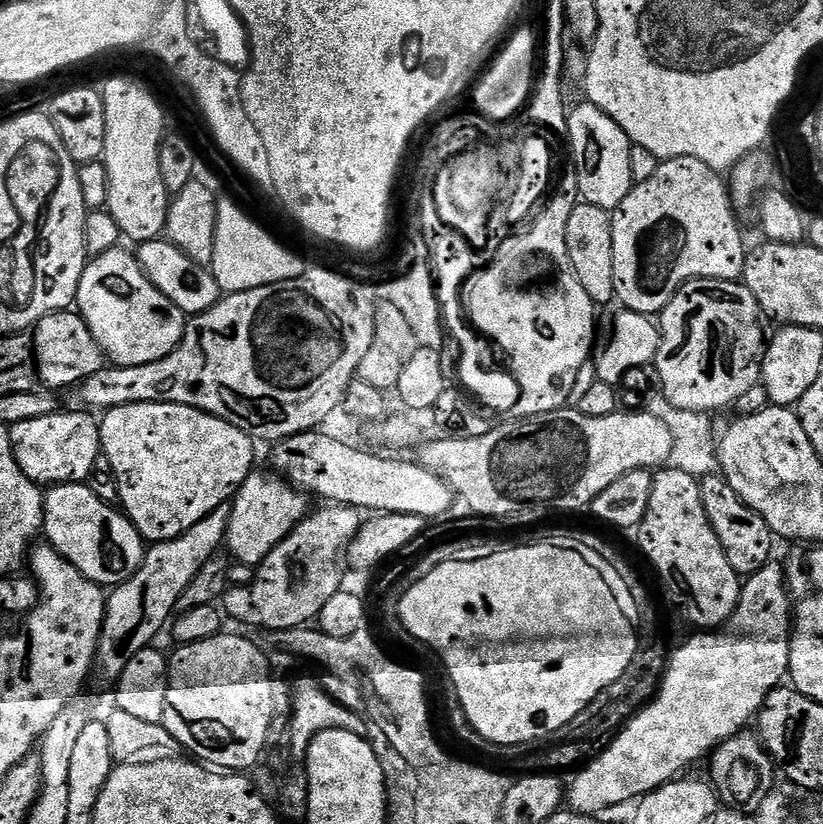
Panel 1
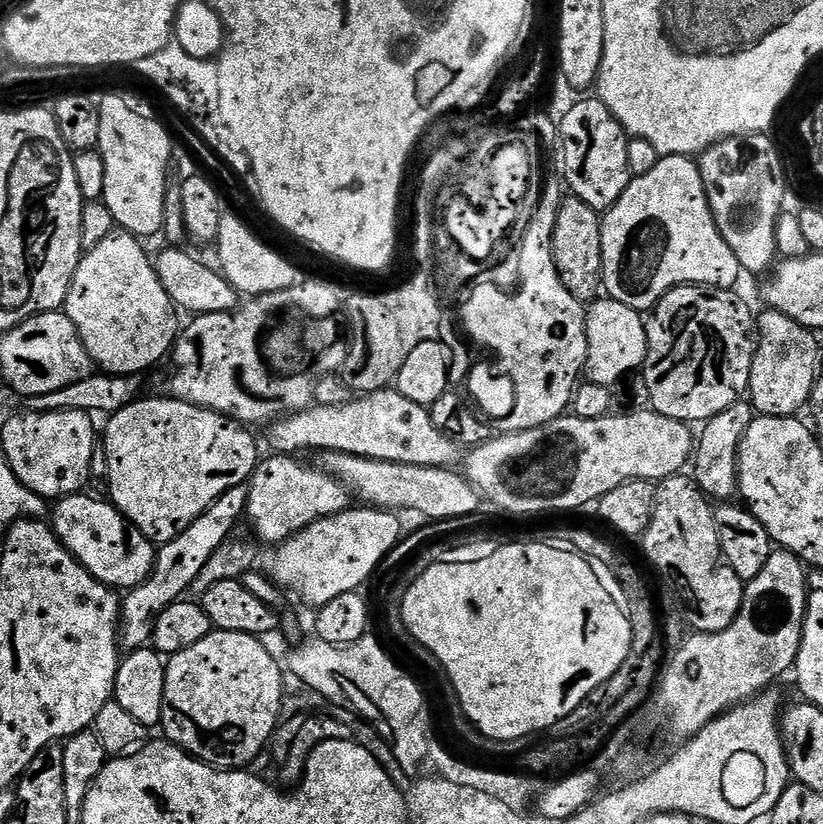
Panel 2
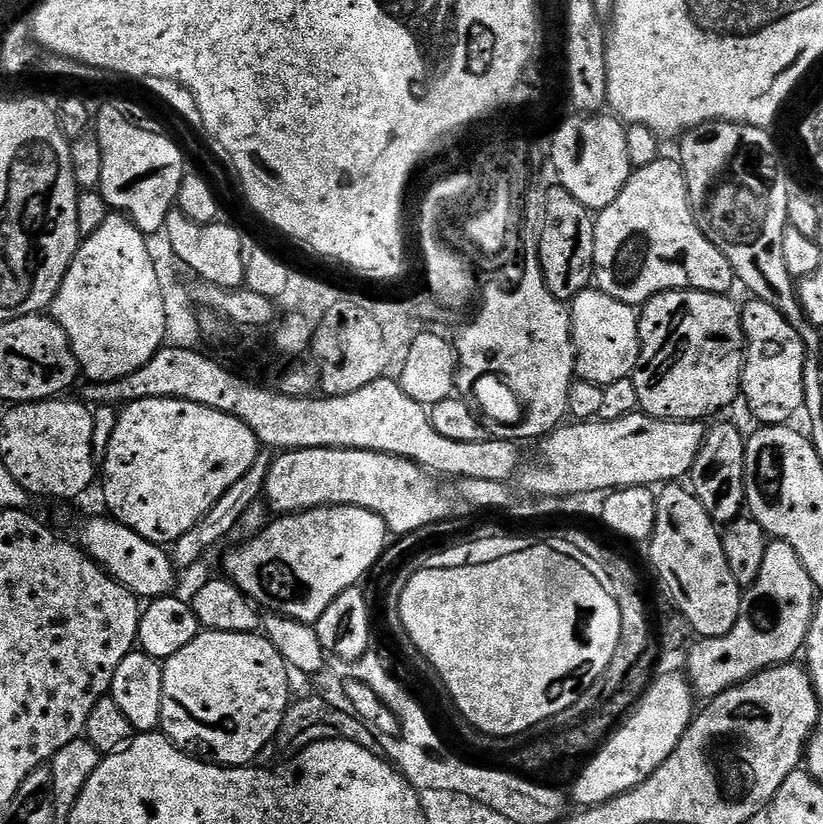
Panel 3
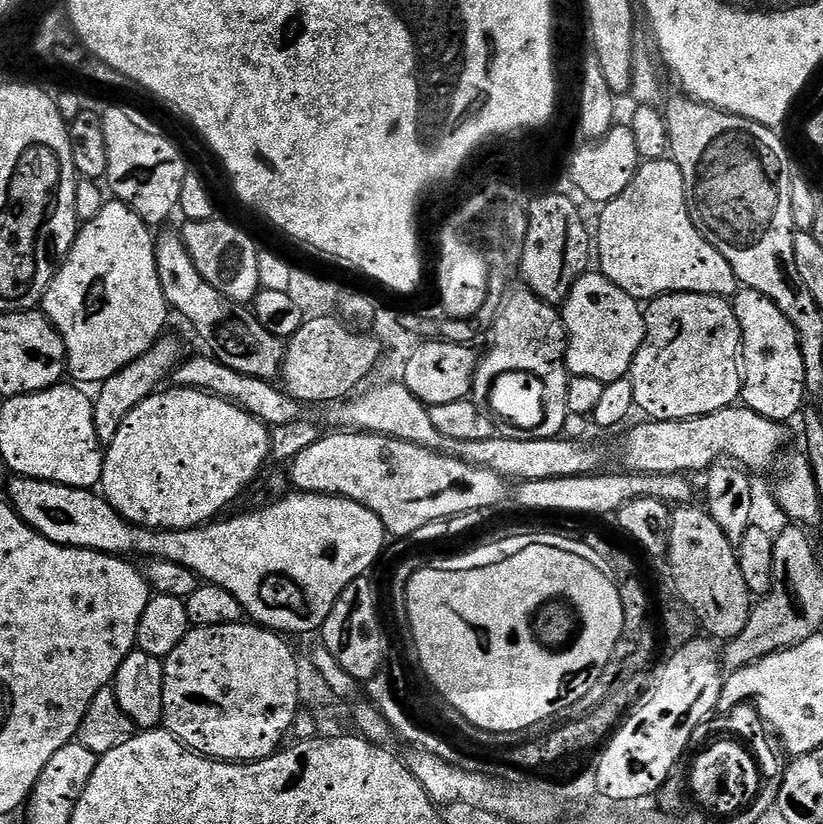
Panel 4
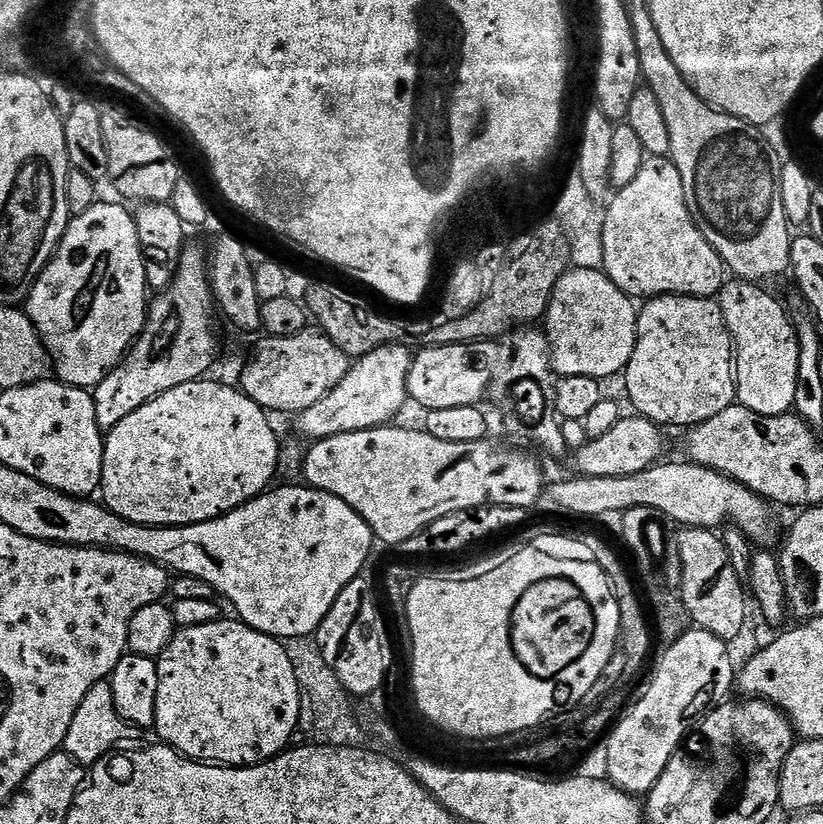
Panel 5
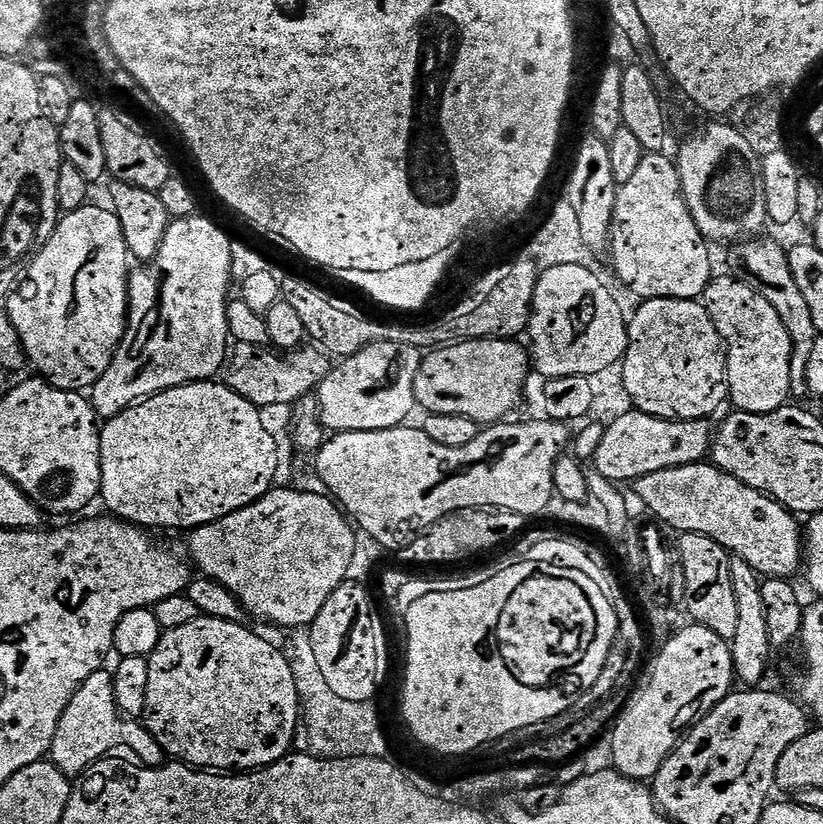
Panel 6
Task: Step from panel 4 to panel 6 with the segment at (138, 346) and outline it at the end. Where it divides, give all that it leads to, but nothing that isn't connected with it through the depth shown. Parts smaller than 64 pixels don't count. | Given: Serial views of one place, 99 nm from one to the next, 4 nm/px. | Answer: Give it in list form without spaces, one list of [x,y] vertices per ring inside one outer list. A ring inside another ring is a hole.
[[[89,202],[84,207],[73,212],[63,213],[52,237],[31,257],[30,263],[26,268],[28,280],[21,279],[19,281],[18,287],[11,296],[7,297],[6,307],[14,330],[18,330],[18,338],[24,347],[27,363],[29,365],[33,364],[41,372],[37,373],[47,383],[53,384],[56,388],[61,388],[67,392],[80,392],[81,390],[91,389],[92,385],[102,378],[102,374],[106,374],[110,362],[120,348],[120,343],[124,340],[124,331],[128,328],[128,277],[130,275],[128,262],[130,263],[130,255],[123,238],[120,221],[111,207],[99,208],[95,202]]]

